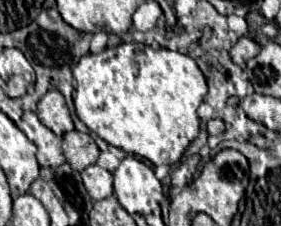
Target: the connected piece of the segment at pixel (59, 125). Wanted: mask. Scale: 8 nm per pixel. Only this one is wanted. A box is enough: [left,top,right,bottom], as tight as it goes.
[38,91,72,137]

